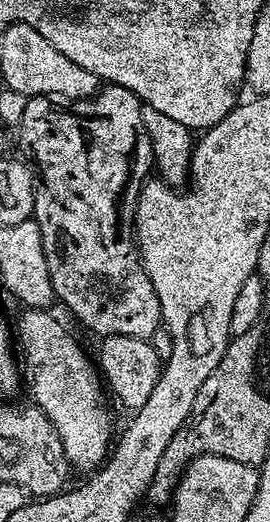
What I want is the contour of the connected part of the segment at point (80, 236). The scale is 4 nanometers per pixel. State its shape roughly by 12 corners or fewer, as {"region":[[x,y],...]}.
{"region":[[27,99],[50,284],[96,336],[151,339],[116,201],[141,101]]}

